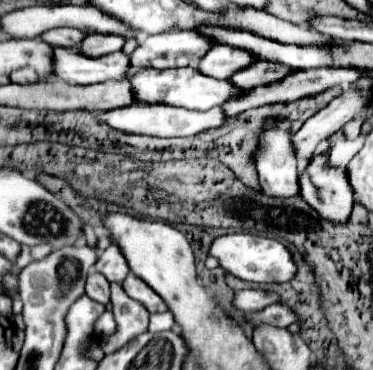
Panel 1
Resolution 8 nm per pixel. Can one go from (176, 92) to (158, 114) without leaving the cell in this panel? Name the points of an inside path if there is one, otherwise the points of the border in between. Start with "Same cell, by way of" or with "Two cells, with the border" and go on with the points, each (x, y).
Two cells, with the border (134, 102), (170, 105), (173, 107), (180, 107), (181, 109), (199, 110), (202, 112), (204, 112), (204, 110), (209, 110), (221, 106)

